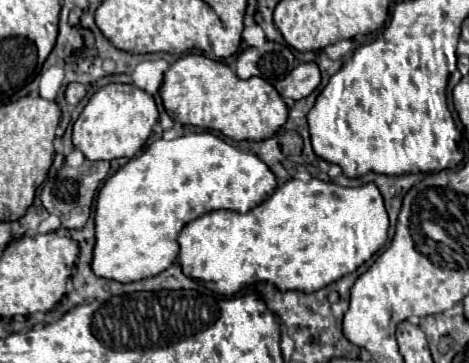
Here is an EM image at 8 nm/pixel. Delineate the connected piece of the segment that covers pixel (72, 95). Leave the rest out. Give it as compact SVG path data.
M69 84L65 90L65 100L69 106L77 106L79 100L85 96L85 86L83 84Z

